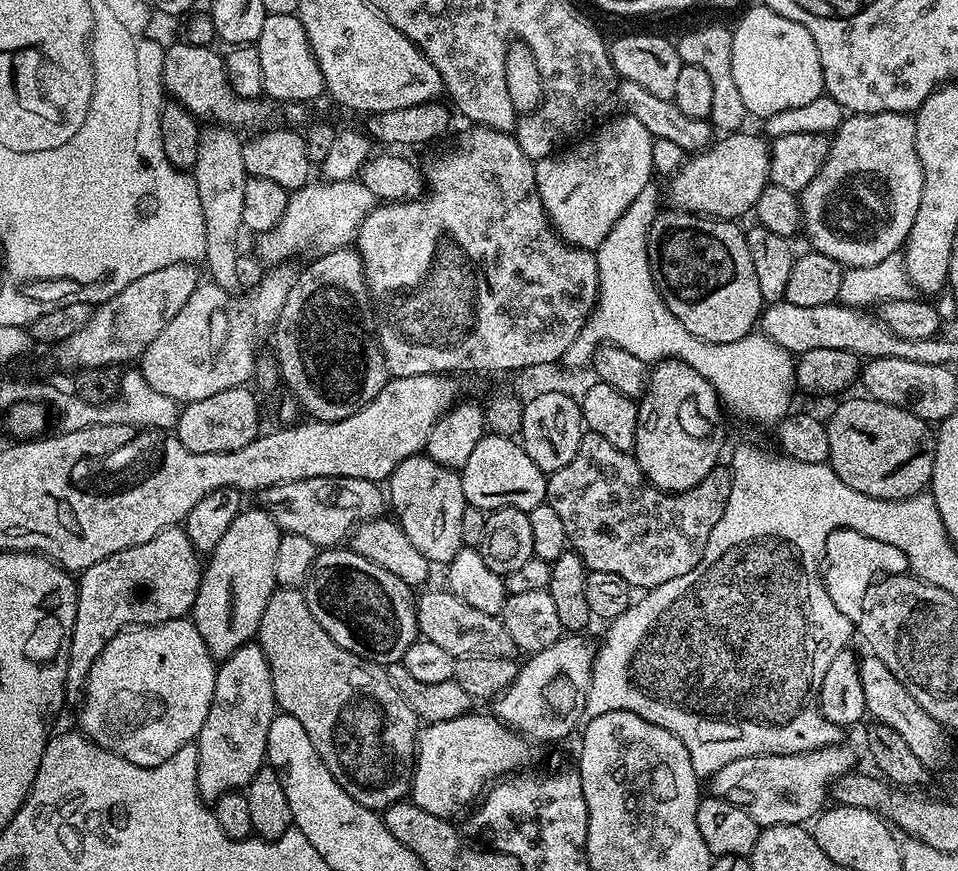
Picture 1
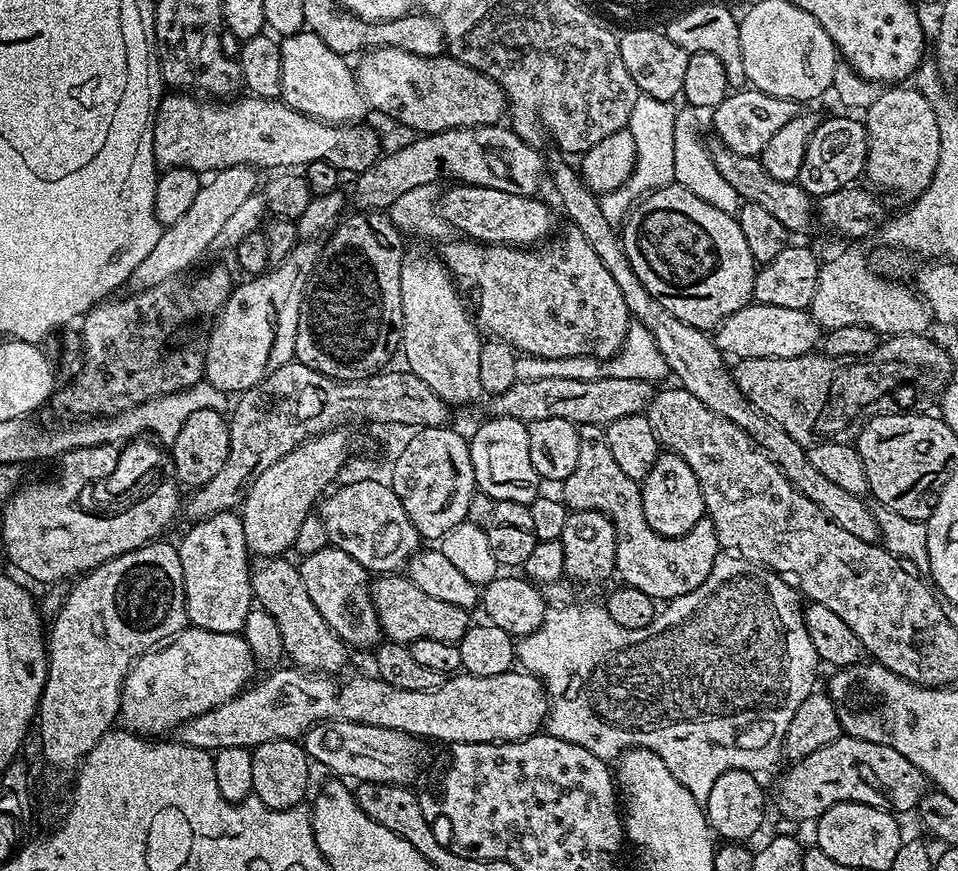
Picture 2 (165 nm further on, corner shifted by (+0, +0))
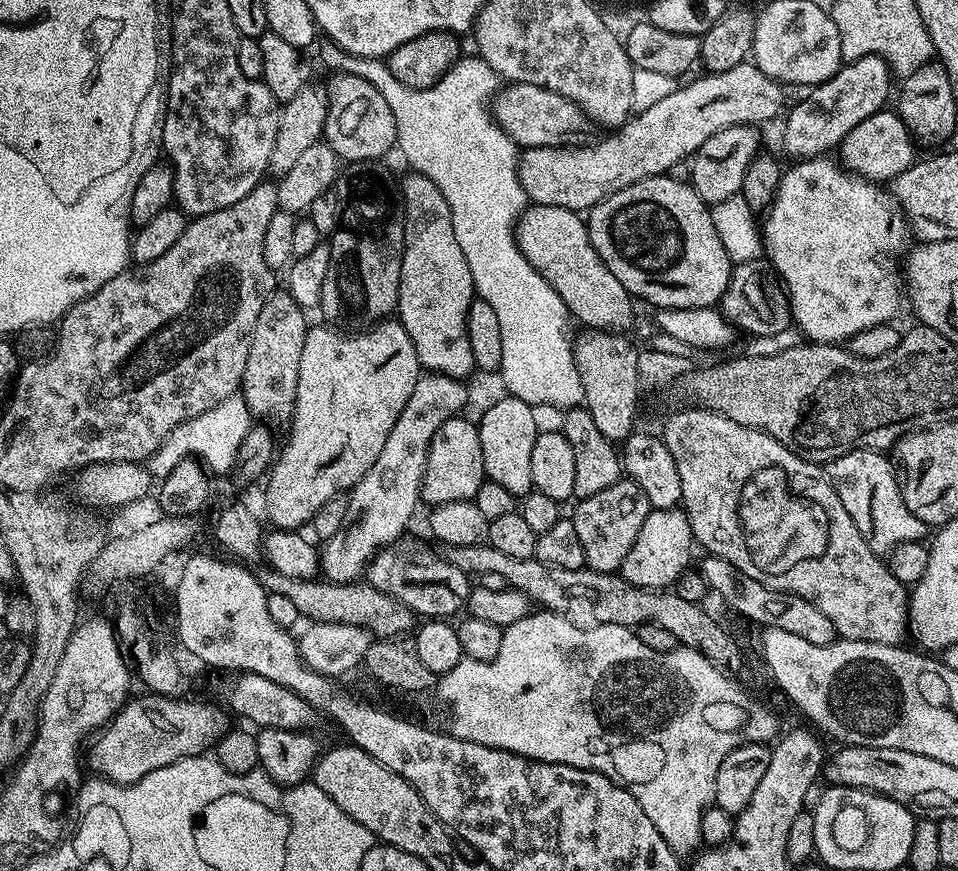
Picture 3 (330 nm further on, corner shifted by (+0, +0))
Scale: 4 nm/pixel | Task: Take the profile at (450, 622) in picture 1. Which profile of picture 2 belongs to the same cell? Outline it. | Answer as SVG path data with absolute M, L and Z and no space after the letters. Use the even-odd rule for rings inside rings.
M386 574L373 583L373 604L380 620L383 635L393 643L409 645L420 638L438 642L459 643L470 627L467 609L439 601L423 593L411 580L402 574Z

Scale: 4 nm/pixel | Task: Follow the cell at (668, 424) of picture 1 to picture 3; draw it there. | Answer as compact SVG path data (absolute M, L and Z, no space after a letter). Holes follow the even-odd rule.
M683 507L654 508L649 512L646 522L642 522L642 530L638 530L638 538L634 538L630 554L626 554L620 563L619 575L639 588L671 589L689 571L692 548L694 549L692 527Z

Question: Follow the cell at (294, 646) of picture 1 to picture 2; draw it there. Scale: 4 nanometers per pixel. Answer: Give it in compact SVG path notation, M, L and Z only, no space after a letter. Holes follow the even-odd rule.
M264 558L257 564L260 565L251 569L252 595L255 603L278 622L285 657L301 670L323 670L328 674L338 671L344 664L346 645L334 630L330 630L326 618L314 610L299 567L291 564L288 558Z

